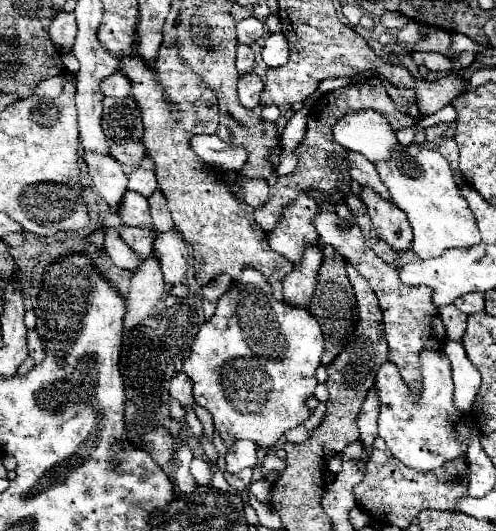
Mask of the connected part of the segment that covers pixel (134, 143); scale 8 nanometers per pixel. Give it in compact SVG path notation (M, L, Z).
M105 97L101 125L107 137L109 153L119 163L137 167L145 155L145 147L141 143L143 123L135 99Z

